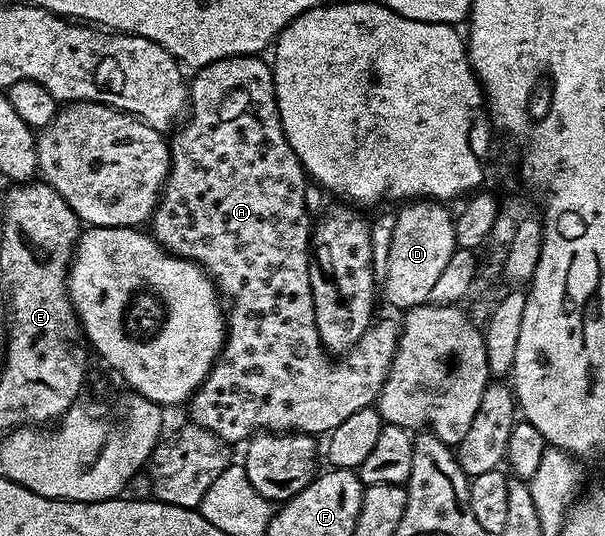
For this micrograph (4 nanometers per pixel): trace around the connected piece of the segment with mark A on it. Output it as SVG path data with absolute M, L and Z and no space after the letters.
M260 55L223 57L221 61L215 61L195 70L193 77L196 78L191 78L188 91L190 108L187 110L186 120L171 134L171 136L173 135L170 137L172 162L168 168L168 178L164 181L164 188L160 191L160 200L157 201L156 209L150 218L152 238L176 257L185 257L187 261L195 261L211 277L223 308L226 310L226 336L221 355L208 372L208 378L201 383L192 400L186 405L186 410L188 409L189 415L192 416L189 417L191 424L202 426L206 431L218 435L225 443L247 442L257 431L327 435L332 432L334 427L338 427L338 423L350 419L350 415L354 415L354 411L373 408L387 381L387 375L391 370L391 361L399 346L401 331L401 326L396 321L394 323L377 320L364 332L362 339L358 339L356 346L339 359L329 356L324 345L320 342L318 327L314 319L314 299L310 287L312 266L310 264L310 223L308 227L310 216L306 209L304 190L306 174L298 155L294 155L284 134L276 102L276 84L272 78L272 67L267 60L264 62L264 59Z

